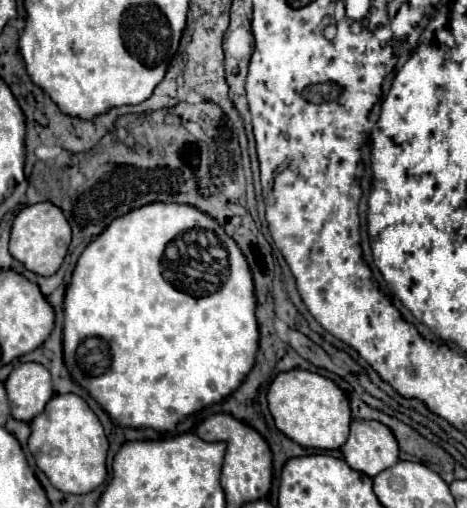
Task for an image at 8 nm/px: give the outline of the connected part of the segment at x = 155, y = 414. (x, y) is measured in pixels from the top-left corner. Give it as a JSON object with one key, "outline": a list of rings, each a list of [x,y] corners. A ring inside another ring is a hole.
{"outline":[[[153,202],[153,206],[141,206],[115,218],[79,256],[65,292],[65,364],[73,380],[83,386],[117,424],[155,428],[161,432],[173,430],[185,416],[227,398],[253,368],[259,342],[255,306],[253,276],[247,260],[219,222],[195,206]],[[191,228],[213,230],[229,252],[227,262],[221,264],[213,260],[205,264],[205,272],[201,272],[189,270],[199,268],[191,264],[189,258],[171,260],[171,254],[165,252],[167,246]]]}

